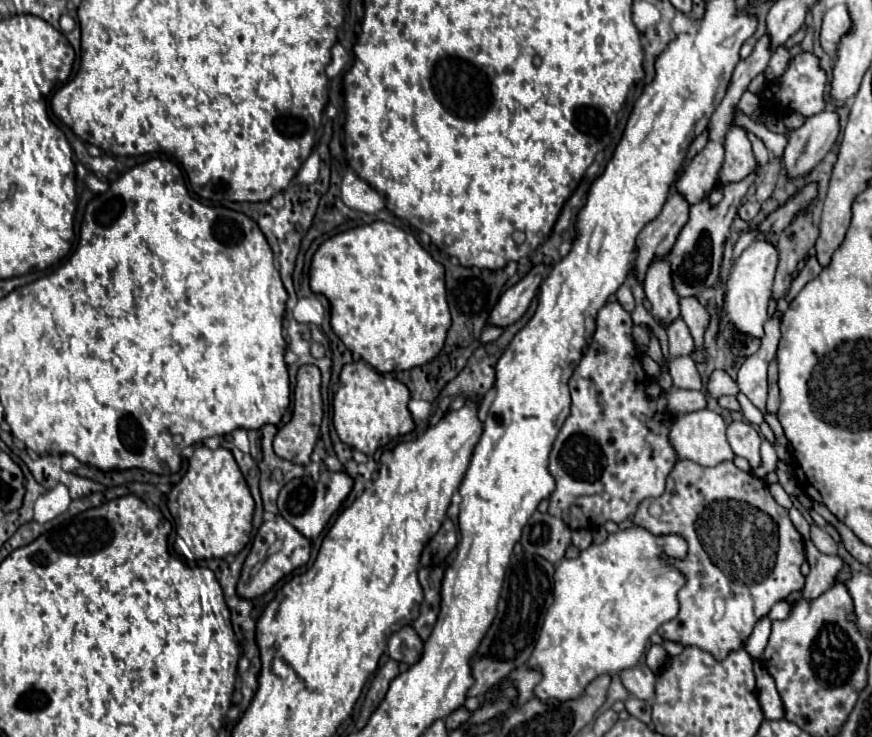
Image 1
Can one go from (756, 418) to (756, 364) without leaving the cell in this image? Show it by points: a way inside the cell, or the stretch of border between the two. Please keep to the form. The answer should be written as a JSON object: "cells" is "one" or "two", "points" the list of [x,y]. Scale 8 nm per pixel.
{"cells":"two","points":[[741,392],[749,398],[749,401],[751,401],[751,403],[753,403],[753,405],[755,405],[757,409],[760,409],[763,412]]}

